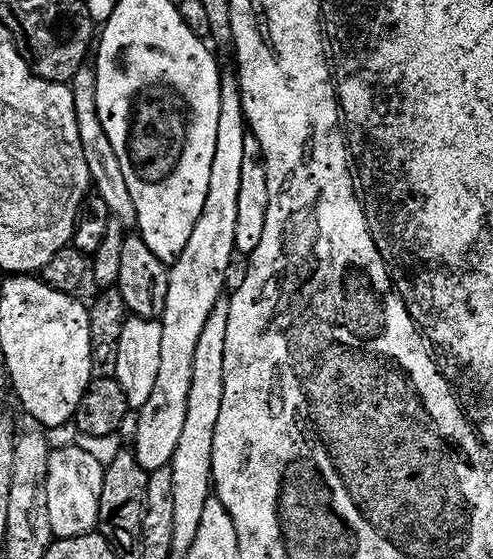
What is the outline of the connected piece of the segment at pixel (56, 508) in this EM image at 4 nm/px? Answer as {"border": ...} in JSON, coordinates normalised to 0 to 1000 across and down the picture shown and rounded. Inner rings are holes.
{"border":[[[160,798],[105,803],[95,878],[103,952],[114,964],[154,962],[166,955],[183,955],[201,941],[211,839],[207,825],[201,828],[181,807],[166,805]]]}

